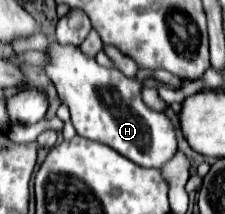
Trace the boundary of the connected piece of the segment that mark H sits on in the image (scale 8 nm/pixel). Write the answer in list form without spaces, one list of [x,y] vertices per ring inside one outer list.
[[[54,42],[46,54],[48,64],[44,70],[52,78],[61,101],[68,104],[72,124],[80,136],[102,142],[144,168],[162,168],[168,160],[174,158],[174,126],[162,112],[154,112],[142,102],[142,84],[138,80],[126,78],[116,68],[98,66],[96,60],[84,56],[78,46],[60,46]]]

